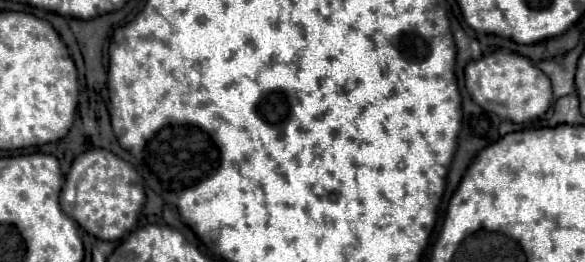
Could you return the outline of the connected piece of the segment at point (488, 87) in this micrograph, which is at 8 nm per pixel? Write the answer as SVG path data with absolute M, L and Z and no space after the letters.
M493 52L477 62L469 62L465 68L465 84L475 104L517 124L543 116L553 98L549 78L539 68L531 66L527 58L513 52Z

